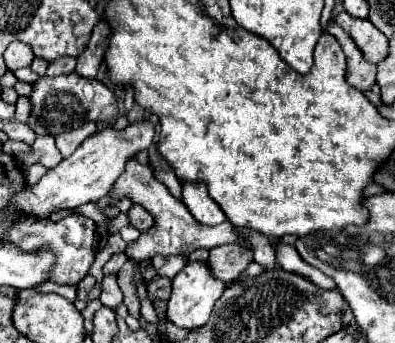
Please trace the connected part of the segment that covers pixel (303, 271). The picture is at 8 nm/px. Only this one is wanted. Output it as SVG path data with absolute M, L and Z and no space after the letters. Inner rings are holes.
M274 241L272 245L276 247L276 261L278 261L278 265L280 265L284 271L290 271L290 273L296 273L296 275L308 279L308 281L314 283L318 289L324 289L324 291L336 289L334 279L328 277L328 275L324 275L324 273L318 271L316 267L304 263L302 257L298 255L298 251L296 251L292 245L280 243L280 241Z

